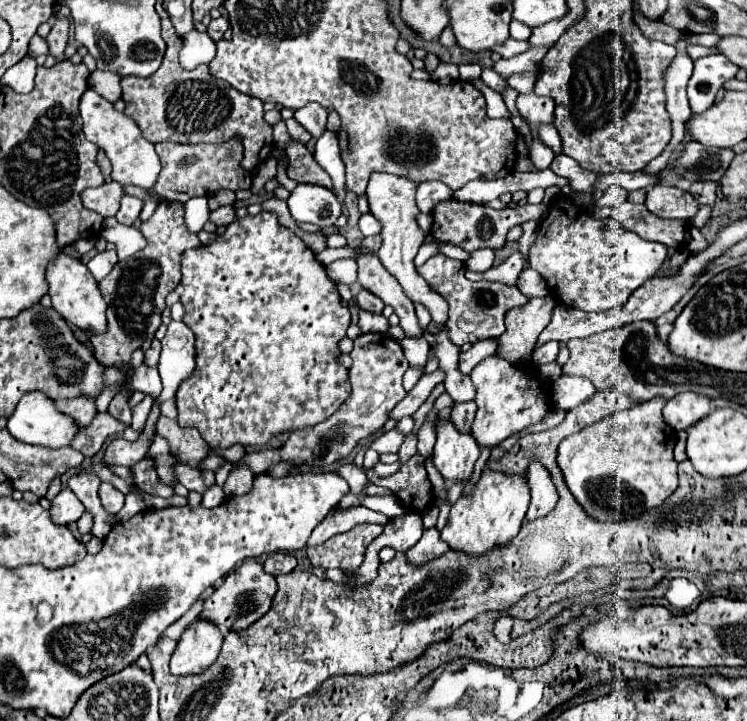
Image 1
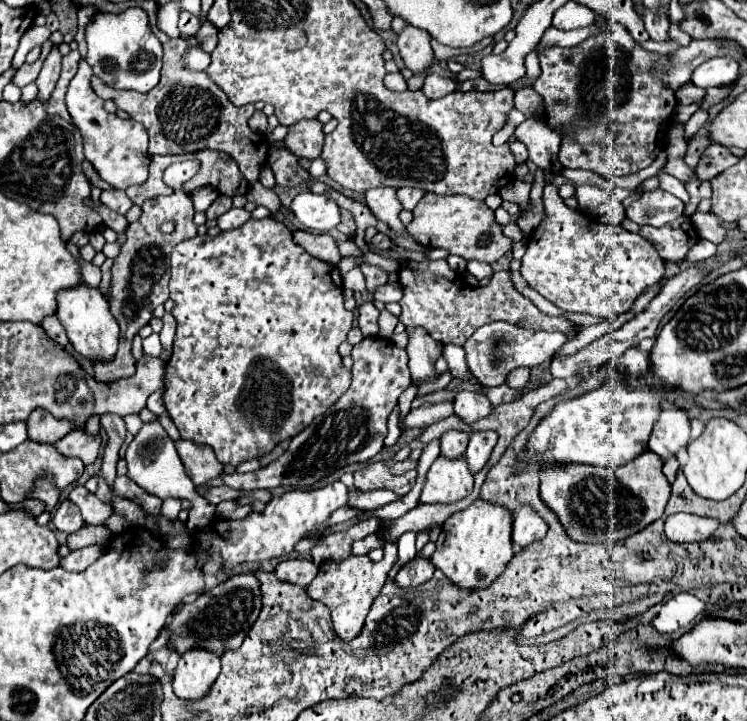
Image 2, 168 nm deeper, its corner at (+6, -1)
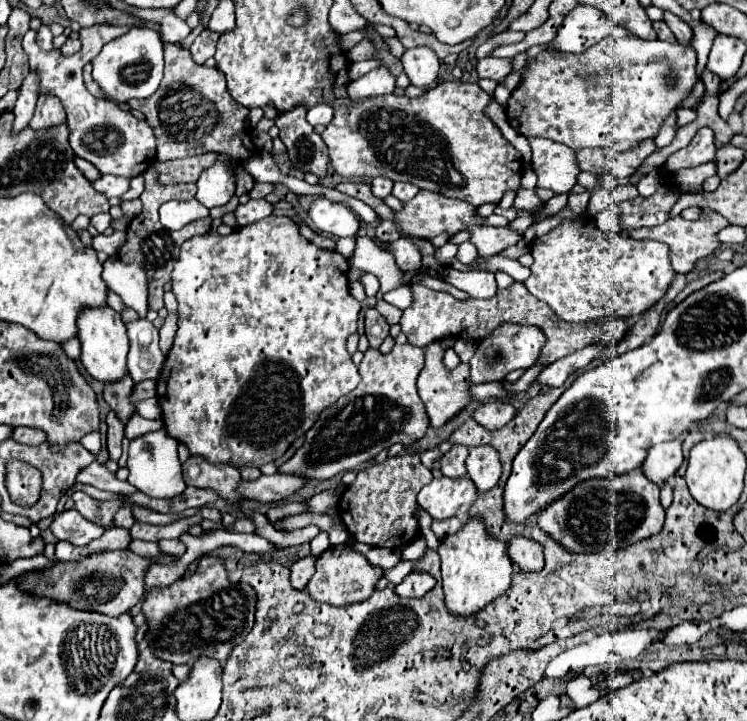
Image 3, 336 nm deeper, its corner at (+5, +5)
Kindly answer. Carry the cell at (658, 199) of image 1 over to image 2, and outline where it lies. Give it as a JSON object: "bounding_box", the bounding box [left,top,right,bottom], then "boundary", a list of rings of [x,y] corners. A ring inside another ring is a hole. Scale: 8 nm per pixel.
{"bounding_box":[626,189,684,227],"boundary":[[[662,189],[642,193],[640,199],[626,209],[626,217],[632,219],[634,223],[654,227],[662,227],[682,215],[684,215],[684,203]]]}

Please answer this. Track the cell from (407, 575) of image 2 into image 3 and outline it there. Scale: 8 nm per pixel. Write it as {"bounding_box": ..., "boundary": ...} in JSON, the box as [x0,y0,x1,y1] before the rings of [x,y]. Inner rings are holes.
{"bounding_box":[395,573,435,599],"boundary":[[[409,573],[397,587],[395,593],[401,597],[409,597],[409,599],[419,599],[423,597],[427,591],[431,591],[435,587],[435,579],[427,573]]]}

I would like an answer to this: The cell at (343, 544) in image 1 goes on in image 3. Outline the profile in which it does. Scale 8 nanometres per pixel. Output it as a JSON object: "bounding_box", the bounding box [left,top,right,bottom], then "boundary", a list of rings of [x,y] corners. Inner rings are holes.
{"bounding_box":[337,455,433,549],"boundary":[[[417,455],[389,457],[381,465],[373,465],[369,469],[359,471],[353,485],[343,491],[337,503],[341,521],[359,543],[371,547],[399,549],[401,545],[407,545],[417,539],[417,533],[421,535],[417,517],[419,507],[415,497],[429,481],[433,481],[433,475]]]}

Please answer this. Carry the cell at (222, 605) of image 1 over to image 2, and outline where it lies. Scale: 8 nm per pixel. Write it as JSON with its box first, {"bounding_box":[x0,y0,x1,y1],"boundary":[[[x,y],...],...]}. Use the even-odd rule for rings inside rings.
{"bounding_box":[168,573,262,653],"boundary":[[[244,573],[244,595],[234,595],[234,589],[238,593],[238,589],[242,589],[242,587],[236,587],[234,579],[228,579],[226,583],[220,583],[218,587],[214,587],[212,591],[206,591],[206,593],[198,595],[194,603],[182,605],[174,613],[174,617],[172,617],[170,625],[168,625],[168,629],[170,629],[170,645],[178,653],[184,653],[184,651],[188,651],[192,647],[204,647],[204,649],[210,649],[210,651],[216,651],[216,653],[222,653],[226,649],[240,647],[242,641],[244,641],[244,637],[246,637],[246,633],[248,633],[248,629],[254,625],[254,621],[260,615],[260,609],[262,609],[262,593],[260,593],[260,581],[256,581],[256,575],[254,573]]]}

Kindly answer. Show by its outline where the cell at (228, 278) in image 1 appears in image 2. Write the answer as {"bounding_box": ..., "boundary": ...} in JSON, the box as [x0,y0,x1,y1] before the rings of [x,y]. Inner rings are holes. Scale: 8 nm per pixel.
{"bounding_box":[164,217,352,465],"boundary":[[[274,217],[266,219],[248,219],[248,223],[232,229],[222,231],[216,237],[198,235],[174,247],[170,255],[170,299],[176,303],[172,315],[178,323],[176,337],[174,337],[174,351],[166,363],[166,377],[164,377],[164,405],[170,413],[174,425],[180,431],[182,439],[192,439],[202,445],[210,445],[220,459],[220,463],[238,465],[240,461],[248,461],[252,457],[260,457],[270,453],[274,445],[282,439],[290,439],[304,431],[316,415],[322,415],[328,407],[336,403],[336,399],[350,387],[350,371],[342,365],[342,357],[338,353],[338,345],[346,341],[346,333],[352,327],[352,311],[344,309],[342,297],[342,277],[338,269],[330,263],[324,263],[312,255],[308,255],[300,245],[292,241],[290,229],[276,221]]]}

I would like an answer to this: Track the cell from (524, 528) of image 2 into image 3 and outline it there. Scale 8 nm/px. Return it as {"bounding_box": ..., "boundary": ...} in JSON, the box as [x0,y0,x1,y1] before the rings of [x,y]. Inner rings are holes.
{"bounding_box":[507,537,543,573],"boundary":[[[525,537],[511,539],[507,553],[517,571],[533,573],[543,569],[543,547],[533,539],[525,539]]]}

